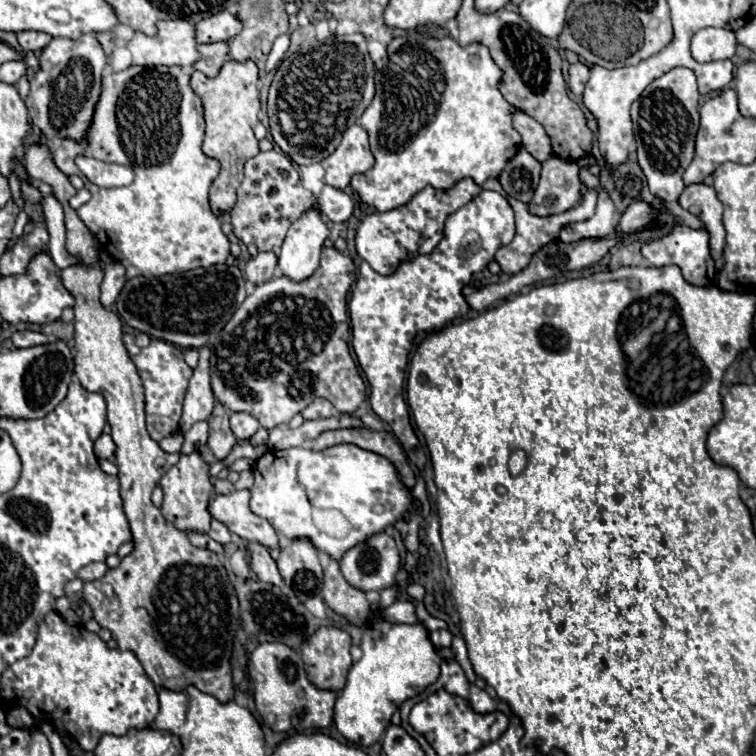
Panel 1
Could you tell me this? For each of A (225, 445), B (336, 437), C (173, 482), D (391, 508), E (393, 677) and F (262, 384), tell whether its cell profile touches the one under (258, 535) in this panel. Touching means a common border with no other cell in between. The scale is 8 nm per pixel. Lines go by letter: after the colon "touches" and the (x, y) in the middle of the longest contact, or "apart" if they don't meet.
A: apart
B: apart
C: touches (207, 507)
D: touches (259, 515)
E: apart
F: apart

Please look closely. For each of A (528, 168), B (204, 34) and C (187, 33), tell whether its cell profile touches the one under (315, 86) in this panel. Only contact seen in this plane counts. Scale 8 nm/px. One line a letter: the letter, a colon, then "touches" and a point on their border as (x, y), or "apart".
A: apart
B: apart
C: apart

